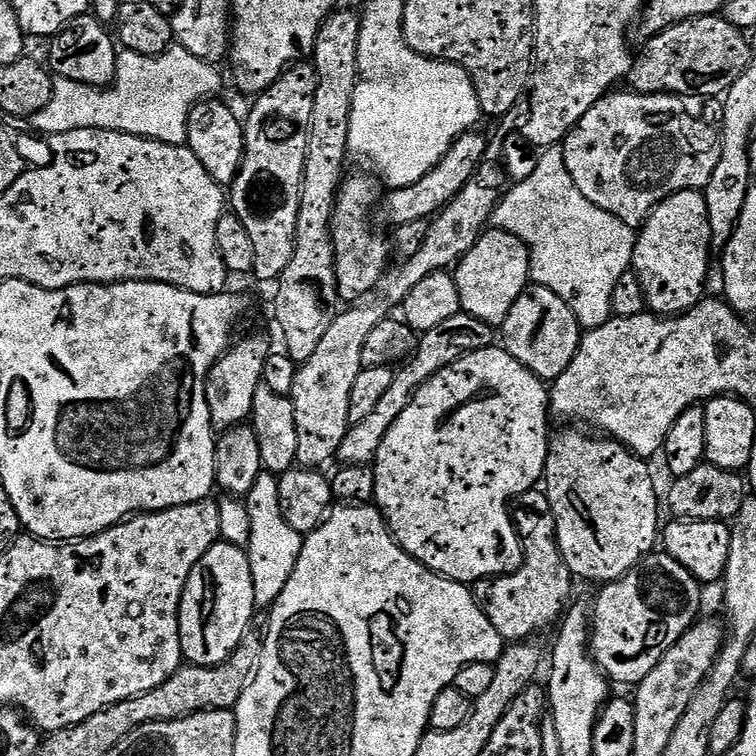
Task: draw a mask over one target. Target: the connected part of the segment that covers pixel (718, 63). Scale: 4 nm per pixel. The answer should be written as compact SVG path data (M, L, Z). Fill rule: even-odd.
M720 14L703 16L697 20L683 20L681 24L662 30L657 36L647 37L648 45L641 52L635 53L632 68L626 77L627 87L633 92L644 92L648 96L659 92L677 96L723 94L730 86L734 86L734 82L738 82L738 78L742 78L742 74L746 74L746 66L750 66L750 54L754 48L753 45L748 45L744 36L747 35L741 29L730 26L730 22L726 22Z

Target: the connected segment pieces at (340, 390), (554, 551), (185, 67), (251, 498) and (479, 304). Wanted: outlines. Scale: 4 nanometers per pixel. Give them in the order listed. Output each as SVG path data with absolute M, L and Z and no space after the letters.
M386 297L372 299L365 299L355 306L348 306L344 313L341 311L333 315L330 330L326 330L322 342L318 342L318 350L314 350L314 355L296 369L290 399L294 406L294 422L298 426L296 463L301 468L323 469L323 464L337 459L342 438L346 438L350 418L350 386L354 386L354 378L358 378L361 368L365 367L362 346L366 346L370 330L374 330L374 326L389 315Z
M533 490L516 497L511 501L510 515L524 546L524 562L517 572L509 576L479 581L474 595L486 618L490 618L494 630L498 630L505 642L524 642L552 623L553 627L563 617L574 577L560 553L554 510L548 501L547 491Z
M173 46L157 56L143 56L133 52L121 51L116 58L116 77L106 88L92 88L82 82L70 82L70 78L55 77L52 81L50 102L38 115L31 117L33 124L45 137L65 134L66 131L90 130L125 132L131 136L145 136L147 140L157 140L163 144L187 145L188 119L192 107L217 95L220 88L220 76L211 63L195 57L188 50Z
M261 471L258 482L250 486L246 503L250 510L250 542L246 549L250 558L250 574L254 578L254 598L260 610L271 609L282 590L286 590L286 582L290 582L290 574L294 574L294 566L298 566L298 554L302 554L304 536L286 518L282 518L282 502L278 502L279 479L273 473Z
M489 227L455 265L454 275L461 309L471 316L482 318L487 324L503 326L506 314L510 314L510 306L514 306L525 288L529 287L531 274L532 255L528 253L522 238L502 228Z

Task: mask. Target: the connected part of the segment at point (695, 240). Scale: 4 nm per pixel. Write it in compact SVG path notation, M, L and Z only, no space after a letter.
M691 188L674 193L650 213L632 248L631 271L642 282L644 303L657 316L678 316L705 299L708 255L713 255L710 218L703 191Z

